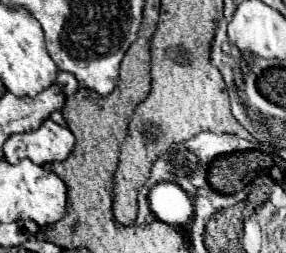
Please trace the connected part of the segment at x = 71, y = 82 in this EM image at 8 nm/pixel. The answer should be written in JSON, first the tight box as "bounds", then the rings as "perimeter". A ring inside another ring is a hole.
{"bounds":[56,71,78,97],"perimeter":[[[60,71],[60,73],[58,73],[58,79],[56,79],[56,83],[62,83],[62,85],[66,85],[66,95],[68,95],[68,97],[76,93],[78,81],[76,81],[76,77],[74,77],[72,73],[68,73],[68,71]]]}

